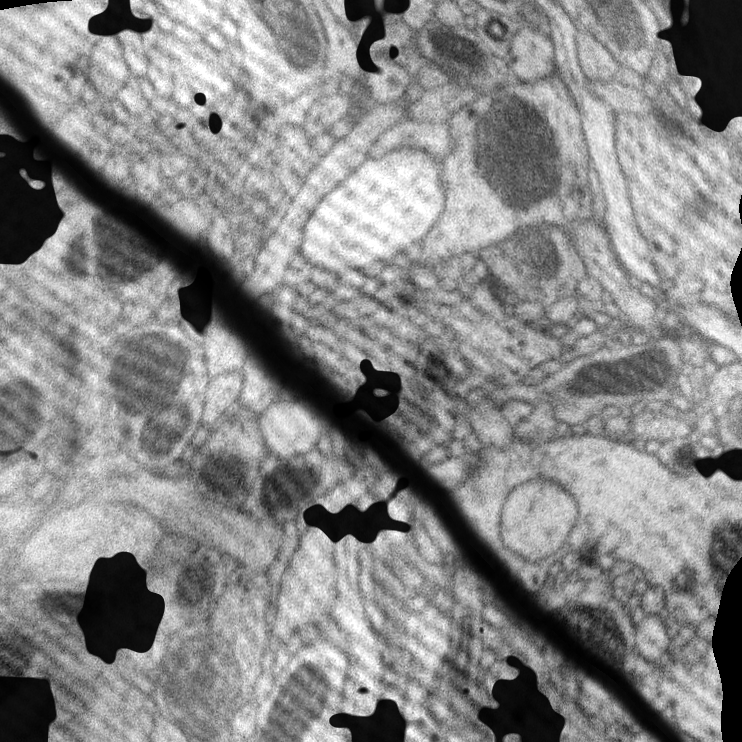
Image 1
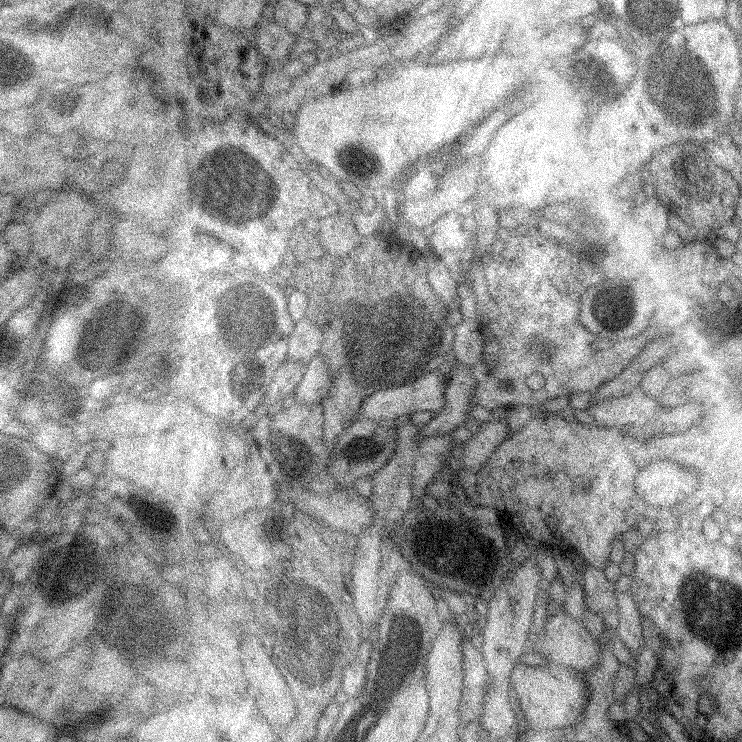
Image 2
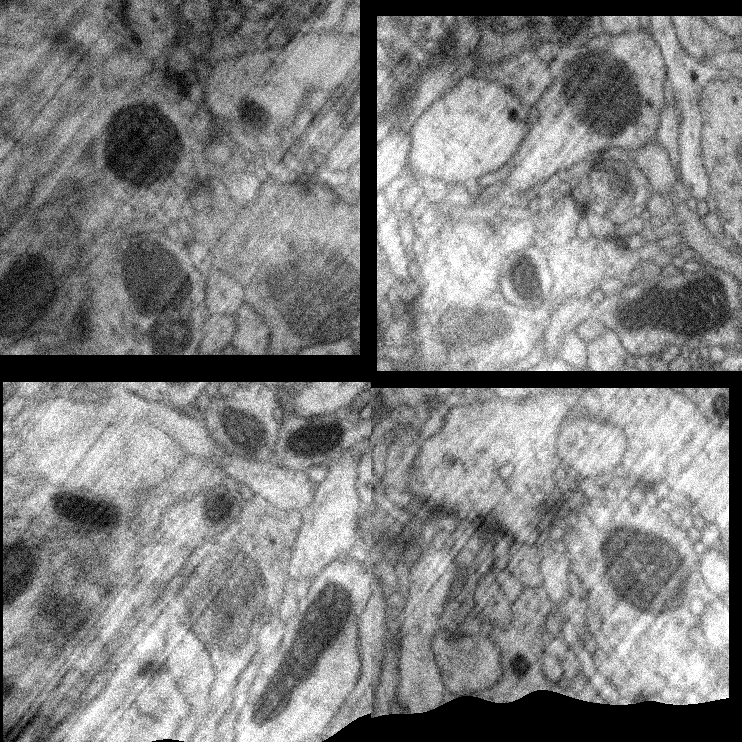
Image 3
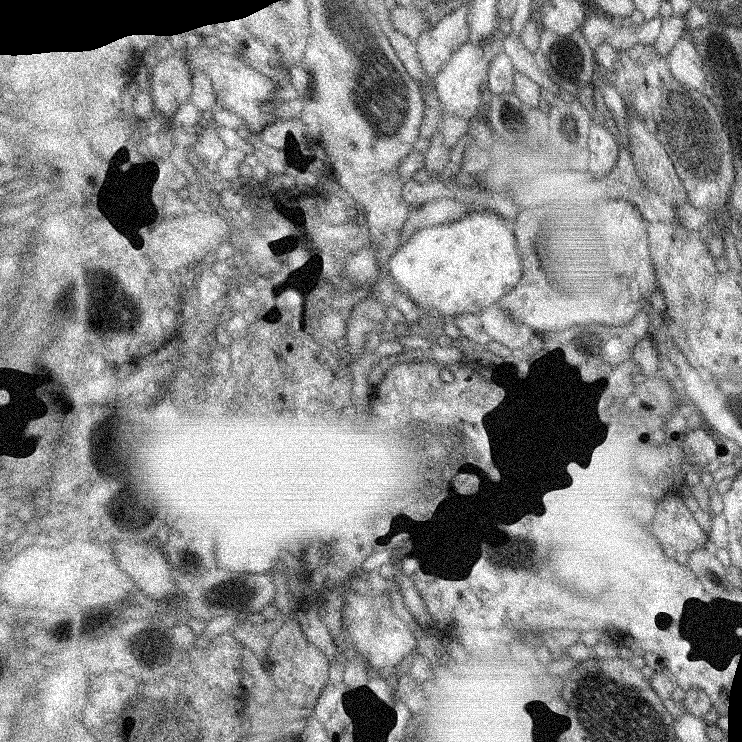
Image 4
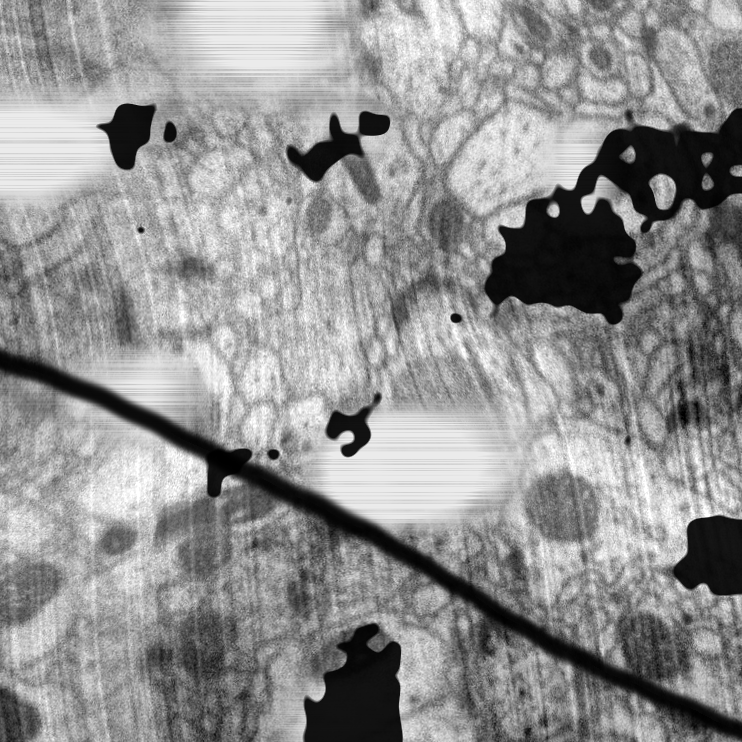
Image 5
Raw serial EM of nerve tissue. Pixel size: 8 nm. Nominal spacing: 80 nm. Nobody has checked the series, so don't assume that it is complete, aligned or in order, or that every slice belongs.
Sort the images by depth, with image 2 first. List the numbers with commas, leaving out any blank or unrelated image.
2, 3, 1, 4, 5

